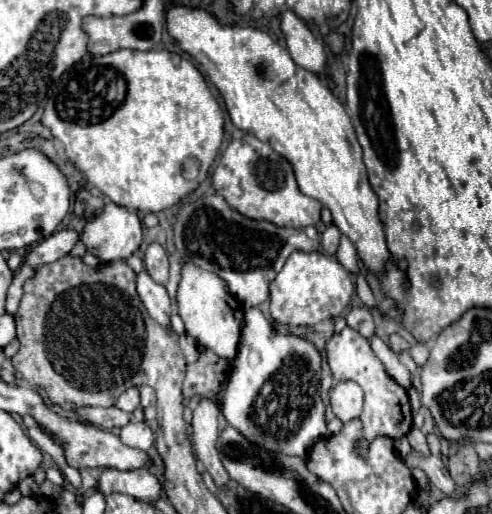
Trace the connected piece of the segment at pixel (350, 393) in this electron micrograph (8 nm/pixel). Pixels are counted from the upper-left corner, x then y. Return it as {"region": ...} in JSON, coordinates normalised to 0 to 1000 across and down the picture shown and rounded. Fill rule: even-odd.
{"region":[[[687,743],[671,759],[671,790],[683,813],[695,821],[707,821],[715,813],[728,813],[736,802],[736,759],[724,751],[724,743]]]}

